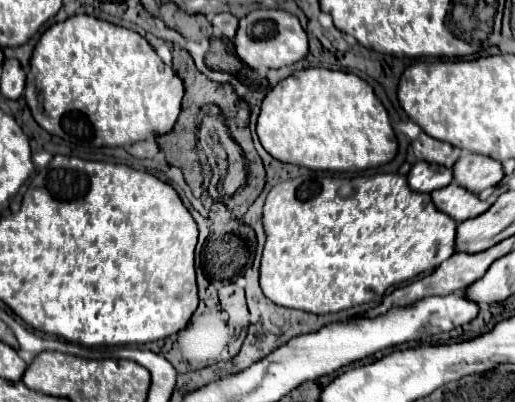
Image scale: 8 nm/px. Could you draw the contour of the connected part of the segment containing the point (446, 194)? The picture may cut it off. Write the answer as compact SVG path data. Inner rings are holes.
M448 184L446 188L434 190L432 200L438 210L454 218L456 222L464 222L468 218L476 218L478 214L490 208L488 202L482 202L474 192L462 188L460 184Z

